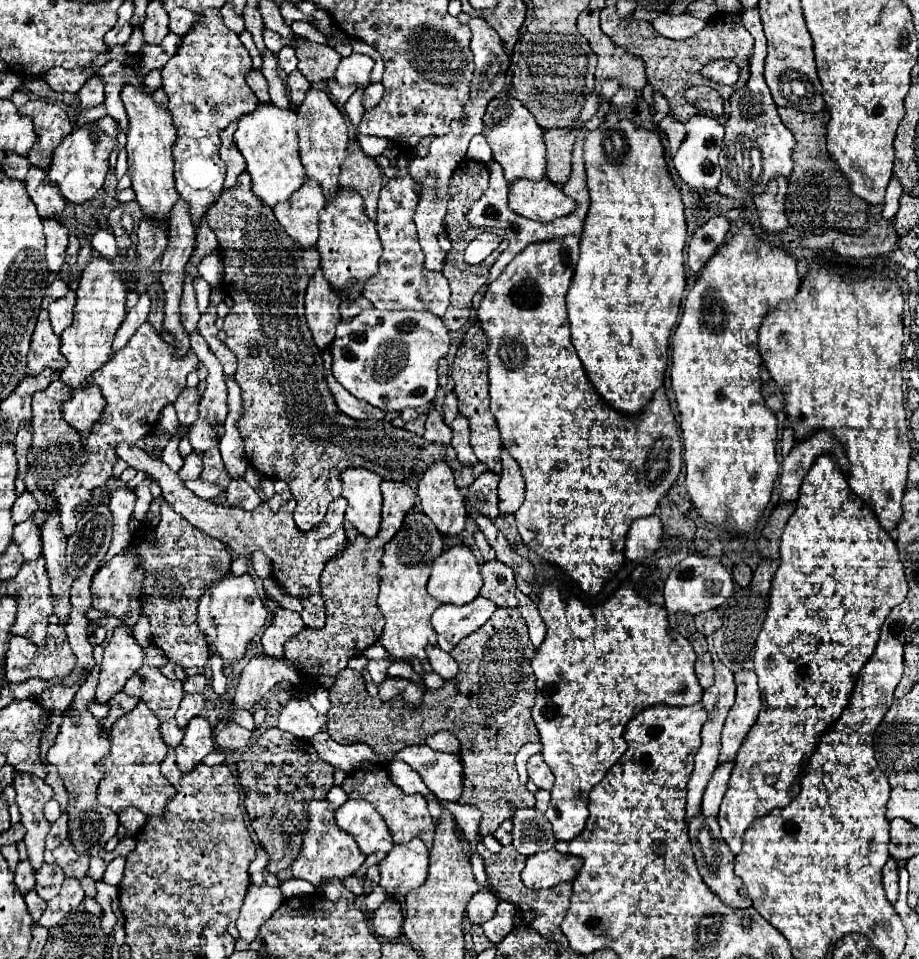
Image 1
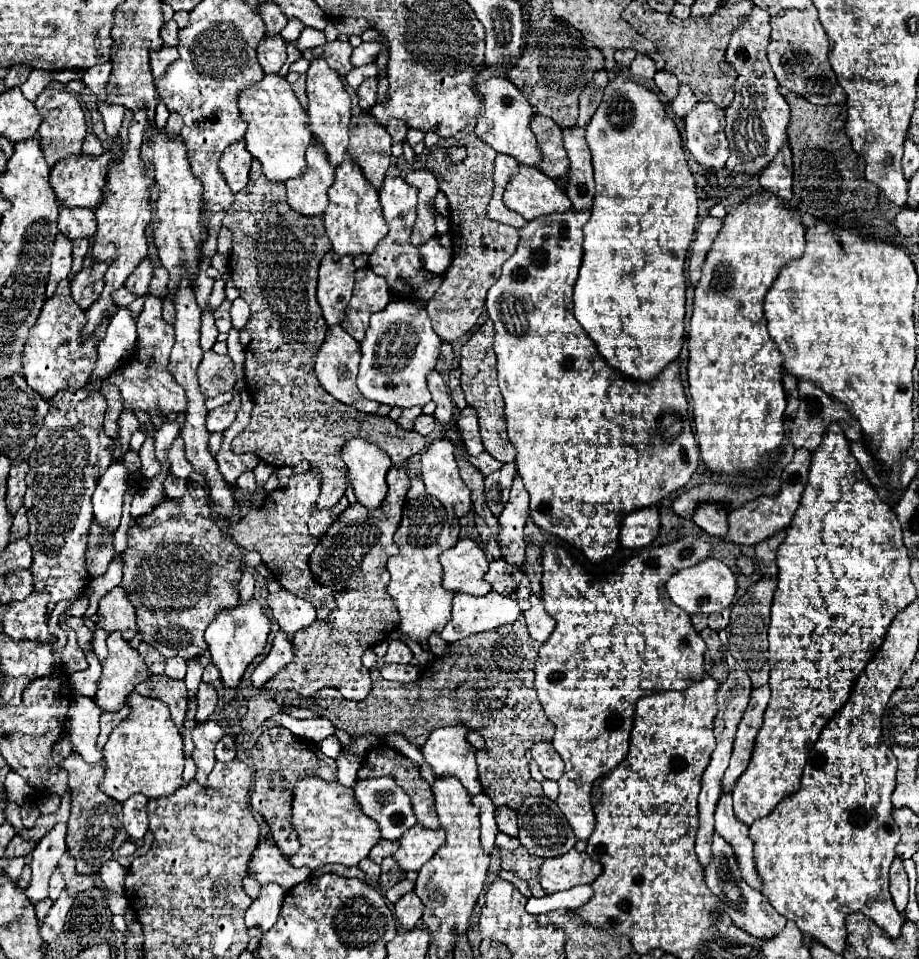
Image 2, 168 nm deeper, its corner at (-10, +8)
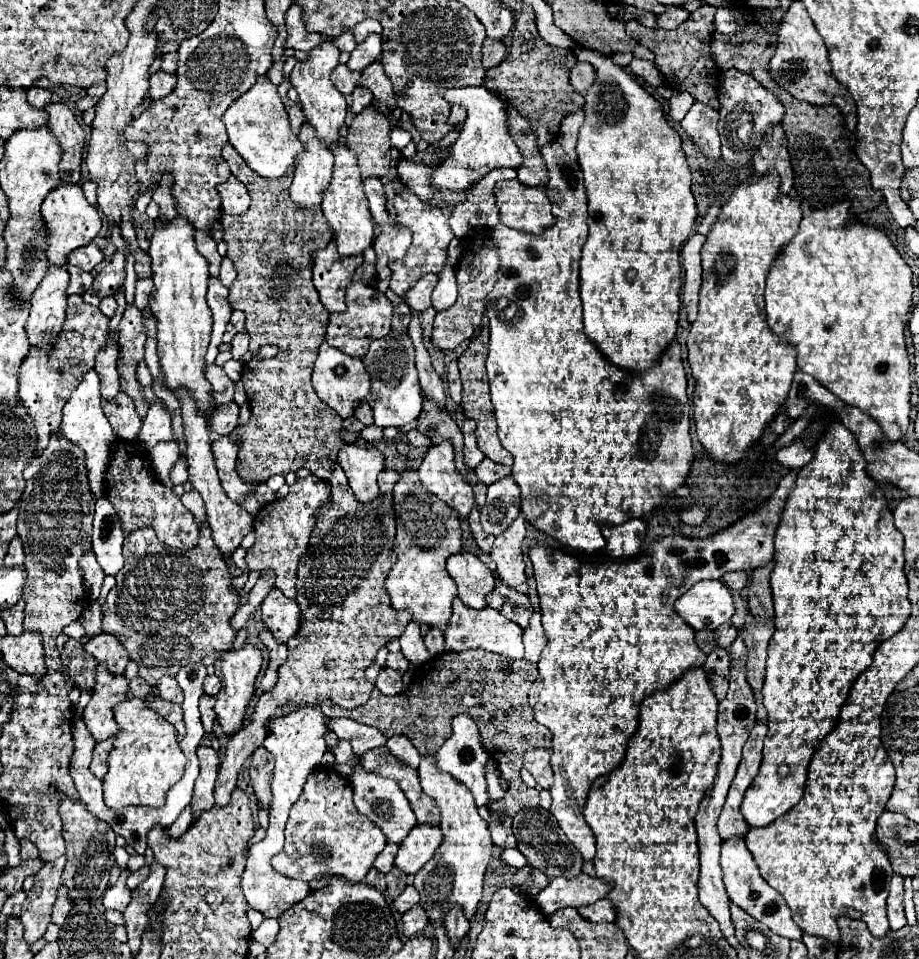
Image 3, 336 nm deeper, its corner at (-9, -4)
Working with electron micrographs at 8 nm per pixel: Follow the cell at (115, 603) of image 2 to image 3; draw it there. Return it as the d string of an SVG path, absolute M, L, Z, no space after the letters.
M99 634L85 644L85 650L97 658L97 664L105 664L111 674L123 674L129 662L127 650L111 634Z

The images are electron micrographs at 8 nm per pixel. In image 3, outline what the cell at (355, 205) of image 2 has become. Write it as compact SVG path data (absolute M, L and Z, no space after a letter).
M335 142L331 146L331 152L335 156L335 168L333 168L333 178L323 194L323 202L321 202L323 214L327 222L331 224L331 228L335 230L339 254L341 256L363 254L363 250L367 250L373 242L375 228L373 228L373 218L367 208L367 198L363 194L363 180L357 166L357 156L353 154L353 150L345 146L345 142Z

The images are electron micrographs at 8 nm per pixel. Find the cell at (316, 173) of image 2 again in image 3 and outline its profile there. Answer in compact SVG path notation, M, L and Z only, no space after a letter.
M307 122L301 126L299 140L303 144L303 152L297 154L295 176L289 194L295 204L311 208L321 204L321 194L331 182L333 154L327 150L321 138L317 138L317 132Z

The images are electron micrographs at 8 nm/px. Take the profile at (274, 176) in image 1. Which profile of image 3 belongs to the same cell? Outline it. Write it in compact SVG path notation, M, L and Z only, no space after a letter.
M267 76L257 78L257 82L227 108L223 122L227 126L229 144L257 174L265 178L279 178L289 168L295 168L295 156L301 152L301 142L291 132L287 112L277 94L277 86L273 86Z

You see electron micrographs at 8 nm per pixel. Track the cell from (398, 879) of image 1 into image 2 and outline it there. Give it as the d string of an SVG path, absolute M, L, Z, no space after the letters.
M416 824L398 842L400 842L400 848L392 858L398 862L398 866L404 872L410 872L410 870L418 872L420 866L424 866L442 846L444 830L442 828L428 830Z

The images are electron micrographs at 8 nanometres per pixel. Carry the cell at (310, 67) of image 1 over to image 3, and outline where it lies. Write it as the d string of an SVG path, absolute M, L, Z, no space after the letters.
M339 64L333 74L331 74L331 82L335 84L335 88L341 92L341 94L351 94L353 88L357 86L361 78L361 72L351 72L347 66Z

